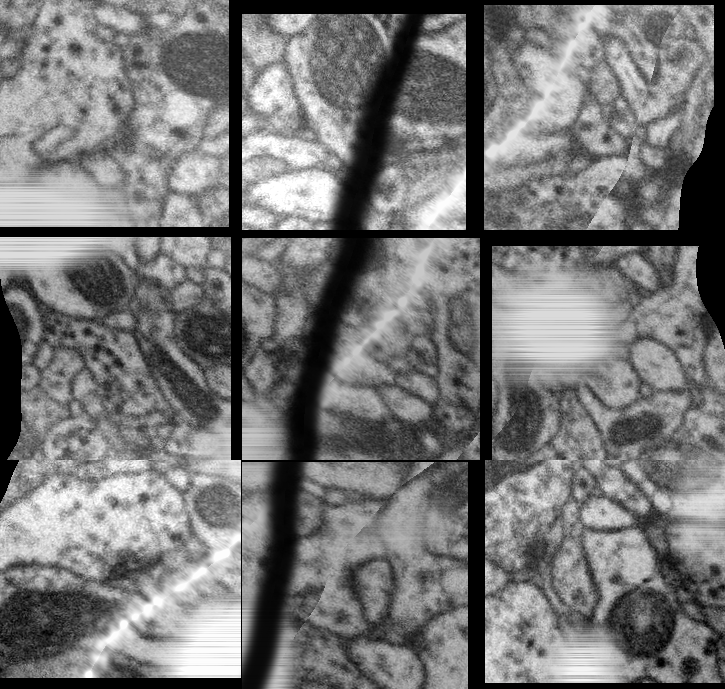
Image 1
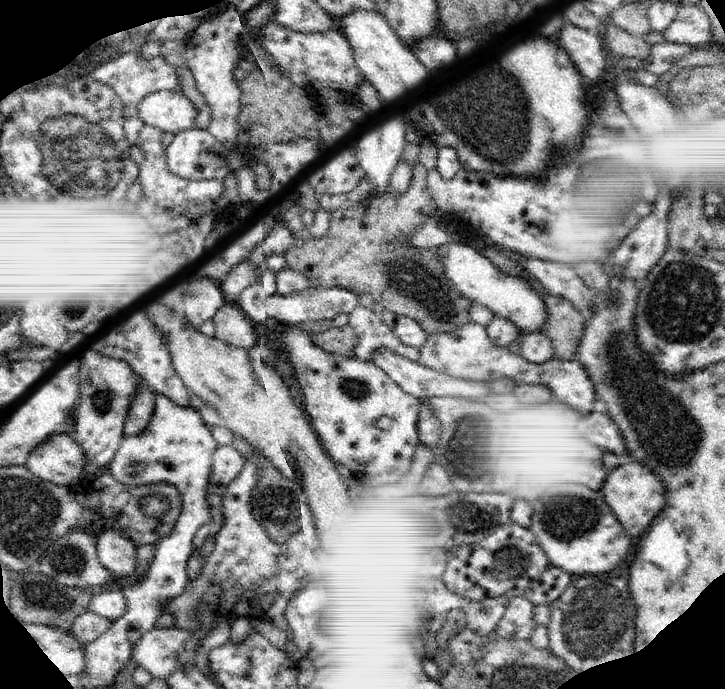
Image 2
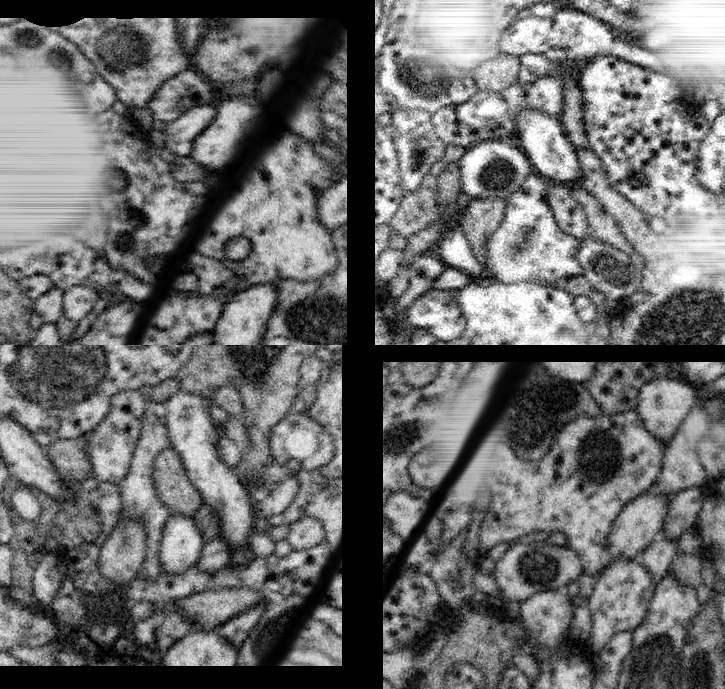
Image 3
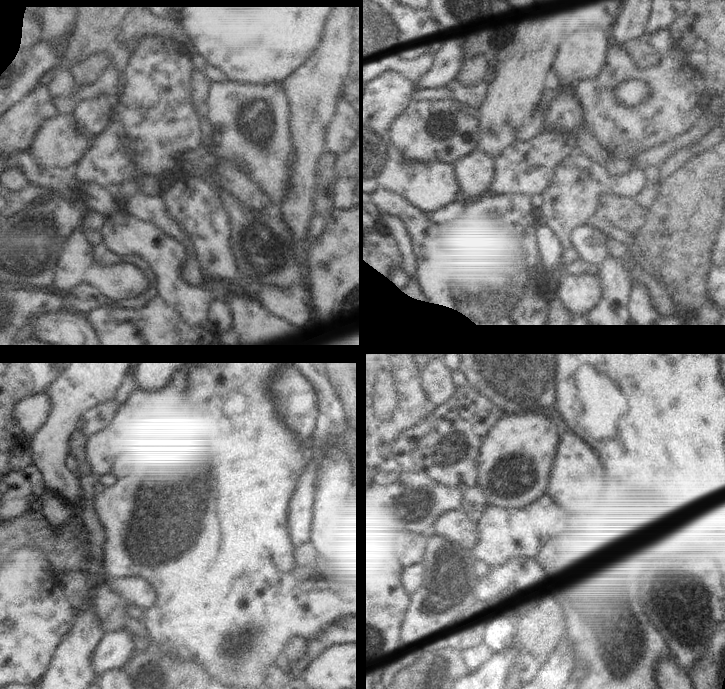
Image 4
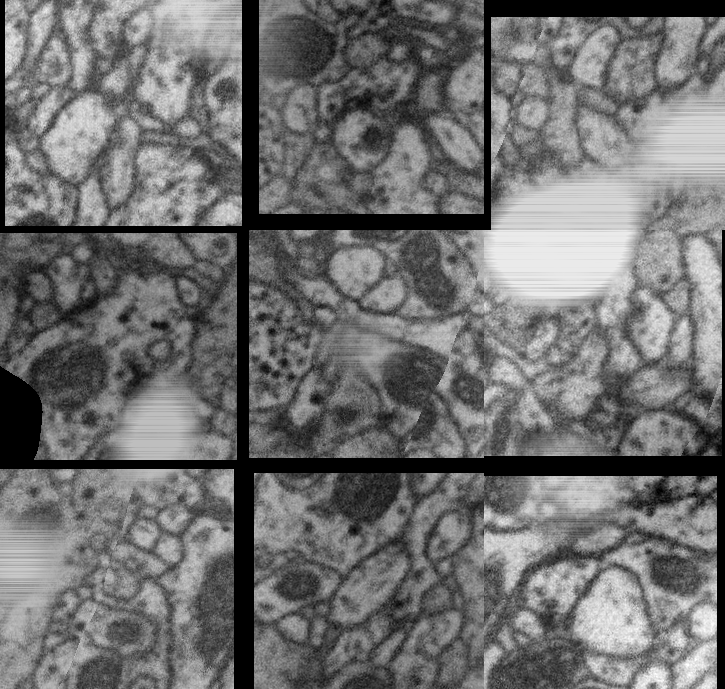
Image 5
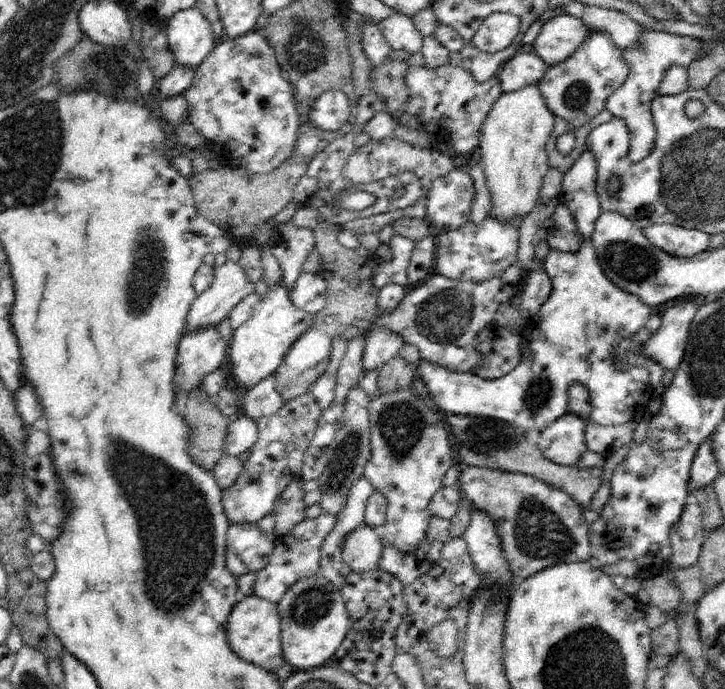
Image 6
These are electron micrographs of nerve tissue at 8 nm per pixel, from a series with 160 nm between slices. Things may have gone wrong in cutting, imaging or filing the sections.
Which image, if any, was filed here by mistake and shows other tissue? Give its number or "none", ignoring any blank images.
none

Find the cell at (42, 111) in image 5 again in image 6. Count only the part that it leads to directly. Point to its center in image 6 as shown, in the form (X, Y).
(525, 69)

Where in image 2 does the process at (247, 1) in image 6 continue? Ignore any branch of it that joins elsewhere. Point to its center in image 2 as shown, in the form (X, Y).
(300, 10)

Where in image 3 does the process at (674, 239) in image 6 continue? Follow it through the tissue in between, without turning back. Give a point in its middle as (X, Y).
(242, 327)

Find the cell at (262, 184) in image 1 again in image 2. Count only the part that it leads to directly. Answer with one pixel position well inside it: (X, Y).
(473, 274)

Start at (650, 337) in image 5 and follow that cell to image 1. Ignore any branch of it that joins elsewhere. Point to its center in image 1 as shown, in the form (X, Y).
(194, 174)

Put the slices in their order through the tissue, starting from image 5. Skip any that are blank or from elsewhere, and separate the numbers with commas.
5, 3, 1, 2, 4, 6

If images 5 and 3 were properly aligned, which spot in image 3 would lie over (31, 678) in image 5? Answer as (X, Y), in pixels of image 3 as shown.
(274, 444)

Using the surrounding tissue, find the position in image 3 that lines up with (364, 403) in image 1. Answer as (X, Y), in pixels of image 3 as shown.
(69, 343)

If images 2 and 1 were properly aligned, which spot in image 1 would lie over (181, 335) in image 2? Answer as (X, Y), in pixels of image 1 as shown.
(431, 500)

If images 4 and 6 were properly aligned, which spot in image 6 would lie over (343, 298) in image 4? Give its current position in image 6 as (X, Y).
(415, 418)

